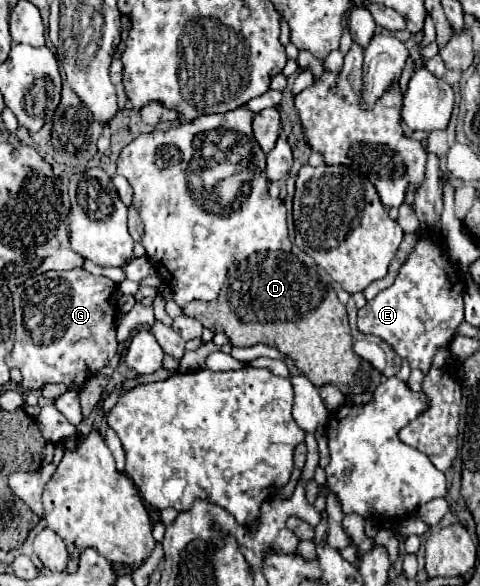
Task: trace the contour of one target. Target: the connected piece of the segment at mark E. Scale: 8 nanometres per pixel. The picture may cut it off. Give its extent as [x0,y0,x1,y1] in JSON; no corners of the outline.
[358,235,464,373]

